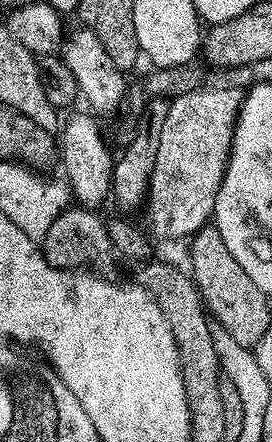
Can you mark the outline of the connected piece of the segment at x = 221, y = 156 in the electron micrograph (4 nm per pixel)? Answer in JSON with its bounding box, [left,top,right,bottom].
[144,89,243,238]

